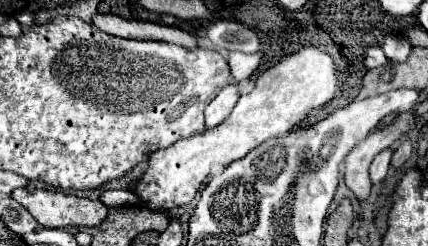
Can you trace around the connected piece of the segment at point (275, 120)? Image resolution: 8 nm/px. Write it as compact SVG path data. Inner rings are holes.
M302 47L300 51L284 57L274 67L260 73L256 79L256 87L248 95L242 95L238 99L232 113L220 125L216 125L214 129L206 129L202 133L190 135L190 137L182 137L166 149L152 151L148 155L148 169L142 173L142 177L132 187L128 187L128 191L136 193L138 199L142 201L140 205L152 211L168 211L172 207L190 203L214 167L228 167L232 161L242 159L244 155L248 155L248 151L252 151L260 143L288 133L302 119L306 119L312 109L326 105L334 97L334 93L336 93L336 65L332 57L316 47Z

